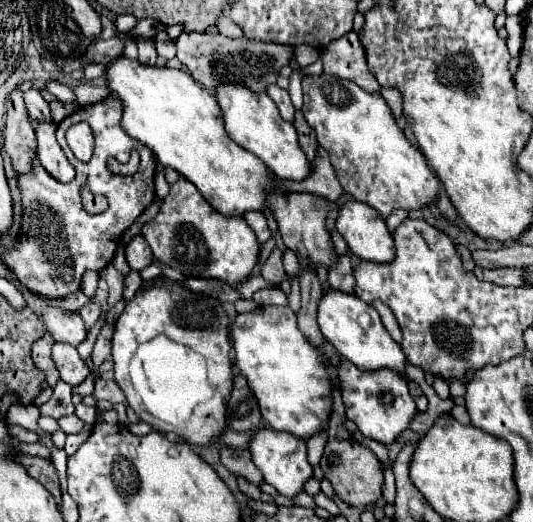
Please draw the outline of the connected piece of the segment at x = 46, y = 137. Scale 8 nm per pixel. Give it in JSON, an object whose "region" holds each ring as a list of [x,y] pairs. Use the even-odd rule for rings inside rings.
{"region":[[[37,122],[35,128],[37,140],[39,140],[39,162],[59,182],[71,182],[75,178],[75,170],[65,158],[57,138],[55,138],[55,126],[51,122]]]}

